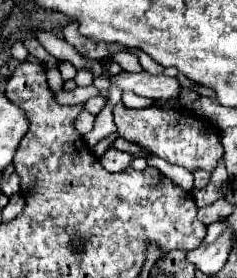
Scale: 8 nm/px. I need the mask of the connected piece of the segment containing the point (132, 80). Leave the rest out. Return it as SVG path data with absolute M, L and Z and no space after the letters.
M121 72L117 74L115 82L119 84L121 90L133 90L139 96L147 96L153 100L179 100L181 94L181 84L177 78L169 78L165 74L149 74L149 72L139 72L139 74L129 74Z

